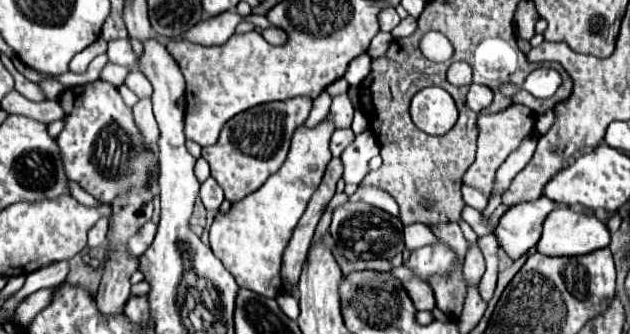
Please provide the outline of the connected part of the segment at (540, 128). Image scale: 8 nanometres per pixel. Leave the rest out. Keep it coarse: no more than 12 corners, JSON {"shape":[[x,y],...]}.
{"shape":[[554,108],[538,115],[535,130],[544,135],[554,124]]}

